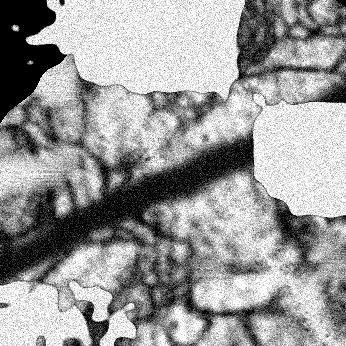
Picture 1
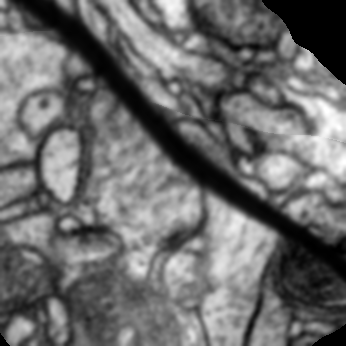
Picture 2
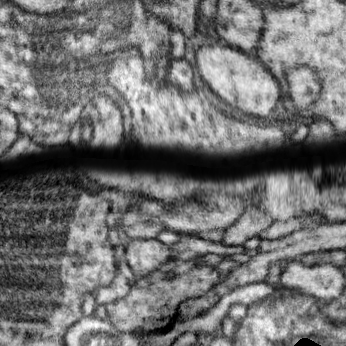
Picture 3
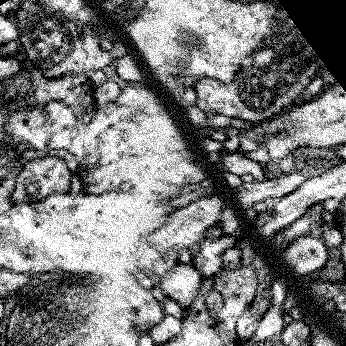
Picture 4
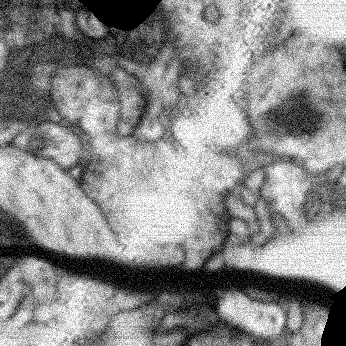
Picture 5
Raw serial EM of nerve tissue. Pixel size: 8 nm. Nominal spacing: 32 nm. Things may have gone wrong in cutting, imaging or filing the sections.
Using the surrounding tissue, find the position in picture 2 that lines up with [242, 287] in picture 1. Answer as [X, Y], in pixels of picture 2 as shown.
[63, 174]

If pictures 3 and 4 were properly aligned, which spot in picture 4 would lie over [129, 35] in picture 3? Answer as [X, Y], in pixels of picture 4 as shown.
[44, 103]

